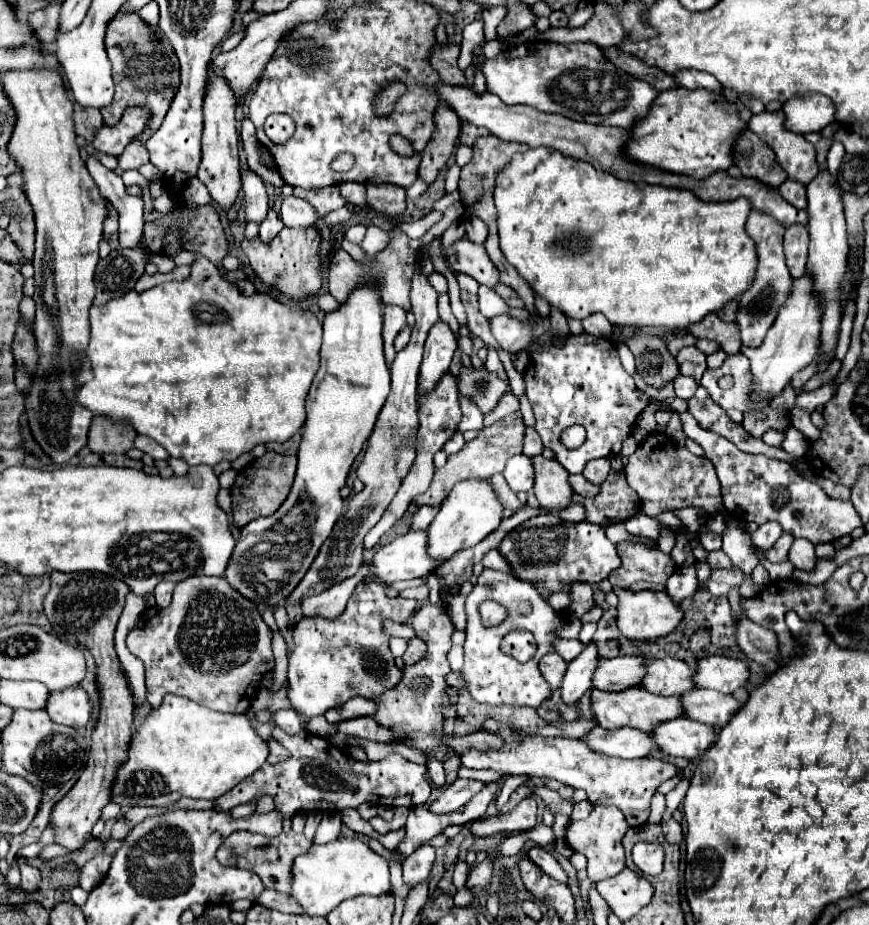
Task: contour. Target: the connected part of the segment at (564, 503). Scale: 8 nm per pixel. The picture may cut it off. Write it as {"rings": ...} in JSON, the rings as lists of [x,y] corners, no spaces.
{"rings":[[[543,455],[531,457],[535,469],[535,497],[543,509],[561,511],[571,505],[571,485],[567,481],[569,473],[557,459],[545,459]]]}

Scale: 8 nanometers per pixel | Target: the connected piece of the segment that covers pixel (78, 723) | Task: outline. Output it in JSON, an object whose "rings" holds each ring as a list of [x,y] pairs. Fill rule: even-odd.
{"rings":[[[69,687],[63,691],[51,691],[45,711],[55,723],[81,729],[91,717],[91,703],[81,687]]]}

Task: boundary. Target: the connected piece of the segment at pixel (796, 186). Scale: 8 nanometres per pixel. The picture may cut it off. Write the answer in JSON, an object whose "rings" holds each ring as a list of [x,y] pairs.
{"rings":[[[787,179],[785,183],[781,183],[779,187],[779,193],[785,201],[789,201],[793,207],[797,209],[807,209],[807,195],[805,195],[805,185],[797,183],[797,181],[791,181]]]}

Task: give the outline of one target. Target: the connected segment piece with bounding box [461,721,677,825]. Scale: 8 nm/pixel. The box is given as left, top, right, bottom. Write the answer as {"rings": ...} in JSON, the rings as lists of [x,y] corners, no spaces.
{"rings":[[[495,721],[484,723],[483,730],[499,733],[507,737],[505,749],[499,751],[465,751],[461,755],[461,763],[469,769],[489,769],[499,771],[505,775],[527,775],[527,777],[549,777],[557,779],[573,789],[587,791],[587,799],[593,805],[613,805],[623,811],[625,817],[635,819],[637,825],[645,825],[649,817],[649,803],[657,787],[671,779],[677,769],[675,765],[661,761],[661,759],[617,759],[617,757],[601,757],[599,753],[589,751],[585,741],[581,739],[539,739],[539,737],[525,737],[519,739],[509,727],[497,725]]]}

